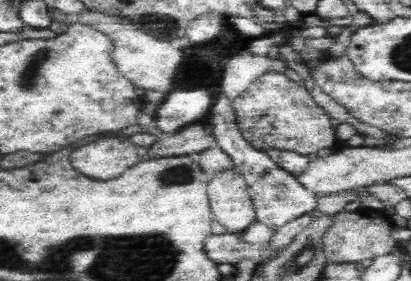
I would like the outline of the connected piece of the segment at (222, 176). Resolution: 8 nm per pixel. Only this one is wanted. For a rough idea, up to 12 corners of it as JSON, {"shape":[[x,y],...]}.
{"shape":[[234,163],[207,179],[212,217],[232,234],[252,223],[245,176]]}

